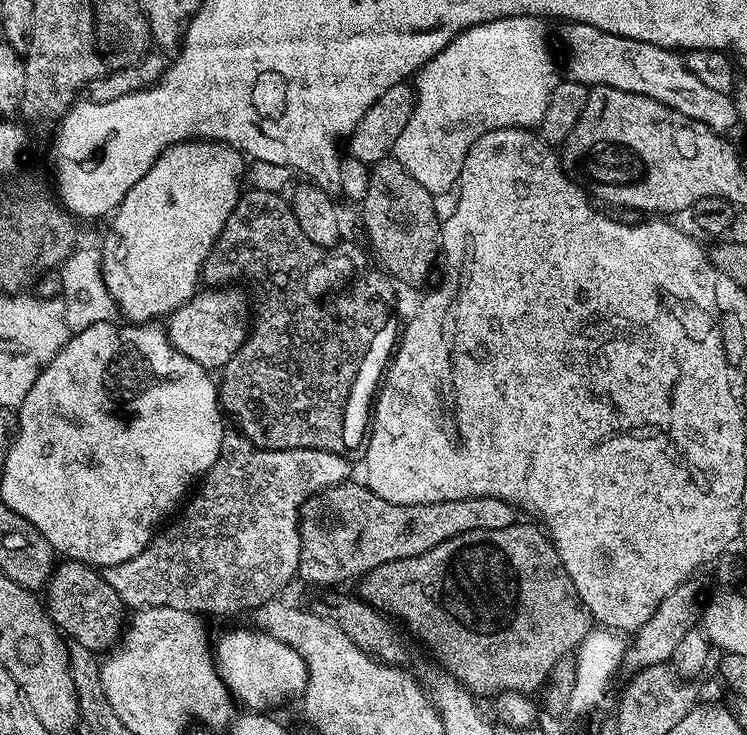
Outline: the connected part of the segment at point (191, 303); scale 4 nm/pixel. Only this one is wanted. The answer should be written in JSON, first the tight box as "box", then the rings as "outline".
{"box":[166,286,250,370],"outline":[[[212,286],[207,290],[197,291],[191,300],[187,300],[166,320],[166,331],[173,346],[182,354],[186,354],[186,358],[192,358],[194,362],[198,362],[209,370],[223,369],[224,364],[230,362],[230,358],[234,358],[236,351],[244,345],[244,339],[248,337],[250,331],[249,301],[245,293],[243,296],[234,289],[235,287],[232,286]]]}

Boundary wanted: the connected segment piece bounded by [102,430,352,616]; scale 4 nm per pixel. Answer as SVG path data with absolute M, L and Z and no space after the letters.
M225 431L222 438L222 446L220 447L220 456L214 462L214 466L208 471L207 476L203 477L199 487L195 489L195 492L197 491L196 497L194 497L194 492L191 499L183 505L179 515L163 530L157 531L151 542L146 546L146 550L142 550L142 554L130 558L130 562L122 562L113 568L103 569L102 575L104 580L110 586L114 586L118 598L132 610L142 607L170 607L174 610L186 610L187 612L197 614L209 612L212 616L232 616L235 612L255 613L257 610L263 608L264 605L273 603L279 597L276 595L291 582L292 575L294 577L297 575L300 567L300 514L310 496L308 484L320 484L319 486L323 486L324 488L333 488L336 484L345 483L351 477L348 475L351 474L352 468L348 465L348 460L344 456L347 455L326 448L295 448L295 450L266 450L265 448L256 448L248 441L246 436L240 435L239 431Z

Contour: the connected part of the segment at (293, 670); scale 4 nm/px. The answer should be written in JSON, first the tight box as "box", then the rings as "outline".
{"box":[214,627,308,714],"outline":[[[255,627],[236,628],[228,632],[214,644],[216,671],[224,680],[224,685],[237,701],[245,704],[245,709],[256,714],[264,714],[268,708],[276,708],[287,702],[291,696],[299,697],[308,685],[308,667],[303,658],[286,642],[274,638],[269,632]]]}

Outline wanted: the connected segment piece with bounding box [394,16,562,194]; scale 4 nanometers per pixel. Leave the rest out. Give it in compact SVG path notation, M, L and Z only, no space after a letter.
M503 16L490 22L482 22L478 26L466 29L459 36L455 36L435 58L429 60L416 73L414 77L414 91L417 95L416 105L410 114L410 122L406 122L406 130L402 130L402 134L398 134L398 142L394 149L394 159L411 176L418 178L418 182L422 182L422 186L426 186L428 192L441 194L440 192L448 192L451 188L453 191L457 187L462 174L462 162L466 162L466 154L470 150L470 146L474 146L474 142L478 142L478 138L482 138L482 134L493 132L499 128L527 128L532 130L537 126L543 125L544 115L547 107L550 106L551 96L554 94L555 88L562 83L562 76L558 71L557 61L556 64L552 61L552 48L548 45L548 28L544 24L547 23L538 16Z

